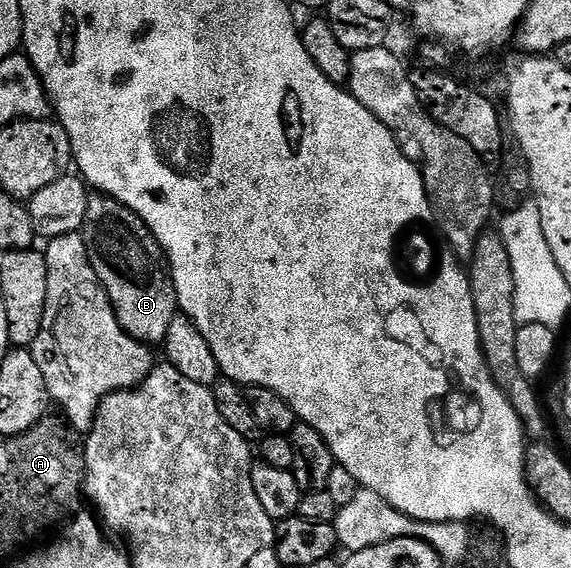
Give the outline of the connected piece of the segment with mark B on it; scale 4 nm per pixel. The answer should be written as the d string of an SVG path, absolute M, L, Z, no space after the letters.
M104 195L90 196L83 236L87 243L87 255L91 259L91 267L95 267L95 275L99 283L107 291L109 302L117 316L117 322L143 345L157 347L167 335L167 327L171 327L171 319L178 316L177 292L173 286L173 278L169 276L165 253L161 244L151 235L151 231L143 223L137 213L132 213L123 203L113 197Z

